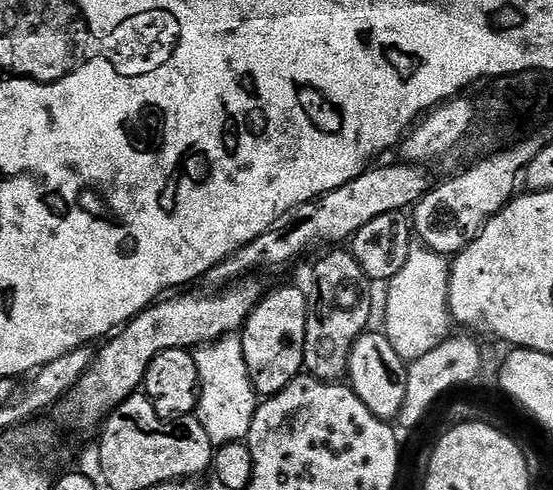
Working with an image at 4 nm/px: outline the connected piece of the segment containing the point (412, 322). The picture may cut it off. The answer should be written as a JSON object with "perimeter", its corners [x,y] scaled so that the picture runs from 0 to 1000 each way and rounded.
{"perimeter":[[[763,498],[745,500],[740,514],[740,531],[725,545],[725,555],[711,563],[705,576],[698,578],[700,618],[693,624],[691,680],[698,682],[703,702],[718,710],[718,727],[741,743],[761,727],[783,718],[783,710],[796,706],[807,690],[817,688],[819,651],[816,645],[816,622],[812,620],[812,571],[816,569],[817,529],[807,518],[792,518]]]}

